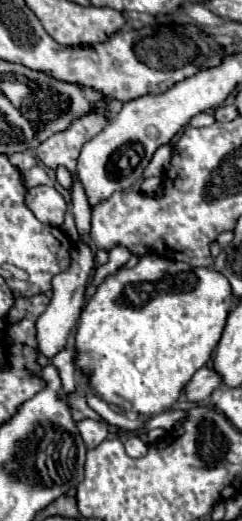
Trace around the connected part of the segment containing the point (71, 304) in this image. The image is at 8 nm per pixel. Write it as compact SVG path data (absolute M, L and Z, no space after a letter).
M77 244L77 248L71 252L71 268L59 276L53 278L53 298L47 306L47 310L39 316L37 320L37 340L39 340L39 350L51 358L55 356L59 350L65 348L67 344L67 338L69 338L69 332L71 328L77 324L79 320L79 312L85 304L83 300L83 294L85 294L85 286L87 286L87 278L91 274L95 266L95 258L93 258L93 252L89 246L85 244Z

